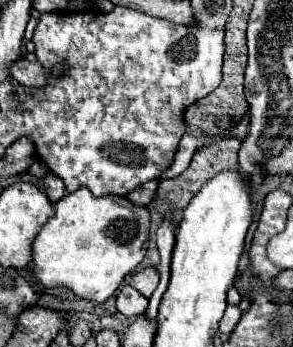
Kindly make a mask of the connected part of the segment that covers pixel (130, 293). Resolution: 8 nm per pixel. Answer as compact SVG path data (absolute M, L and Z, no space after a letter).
M124 285L120 289L120 293L116 295L116 307L122 315L126 317L136 317L140 315L142 311L146 311L148 307L148 299L144 295L140 295L134 287L130 285Z

